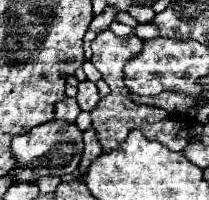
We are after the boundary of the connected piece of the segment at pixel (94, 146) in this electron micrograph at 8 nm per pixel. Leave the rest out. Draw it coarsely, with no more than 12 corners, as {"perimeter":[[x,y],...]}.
{"perimeter":[[90,126],[83,132],[80,172],[102,154],[102,146]]}

